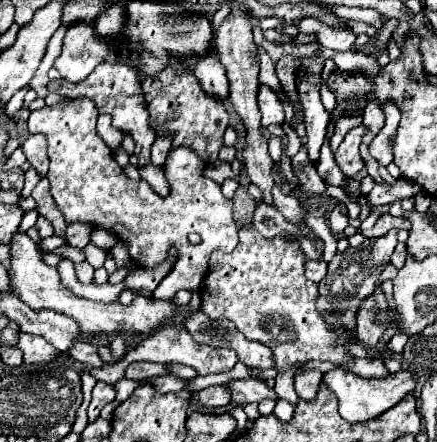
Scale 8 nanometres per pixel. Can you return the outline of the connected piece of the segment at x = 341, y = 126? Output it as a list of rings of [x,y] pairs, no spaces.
[[[362,115],[355,117],[341,116],[336,122],[335,133],[331,138],[331,149],[335,151],[335,147],[339,147],[339,143],[343,141],[349,130],[362,123],[362,120]]]

